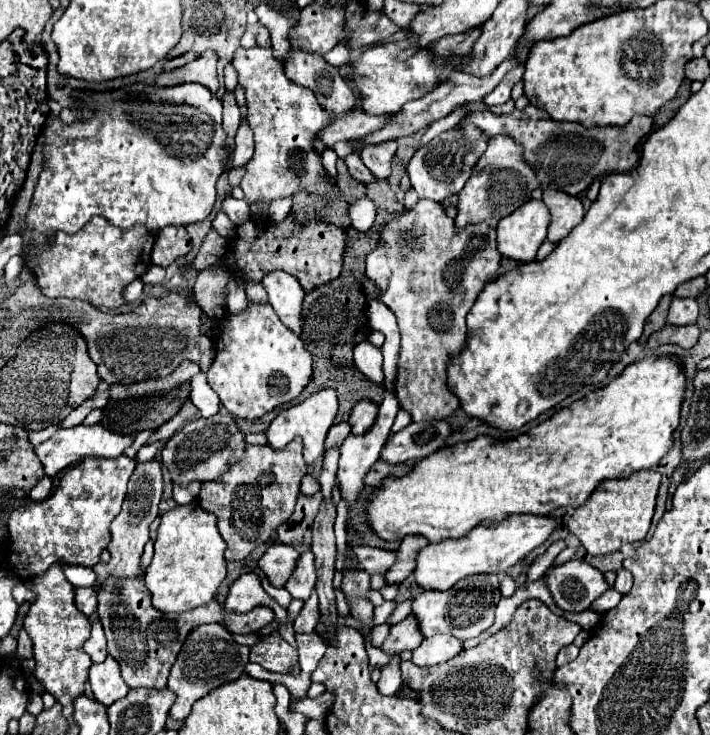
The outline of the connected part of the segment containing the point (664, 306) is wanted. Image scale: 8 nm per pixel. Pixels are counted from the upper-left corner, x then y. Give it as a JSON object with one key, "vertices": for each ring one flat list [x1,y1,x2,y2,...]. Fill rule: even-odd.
{"vertices":[[665,295,661,301,659,301,659,305,657,305,657,309,651,313,651,317,647,319,647,323,645,323,645,331,643,331,643,337,639,339,639,343,643,345,645,343,645,339,651,335,651,333,655,333,655,331,659,331,667,321,665,321,665,317,667,317,667,309,669,309,669,303,671,303,671,295]]}

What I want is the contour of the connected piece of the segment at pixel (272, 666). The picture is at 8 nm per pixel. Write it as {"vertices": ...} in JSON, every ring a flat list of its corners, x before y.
{"vertices":[[271,633,261,643,251,647,249,659,267,671,287,673,291,665,297,665,297,651,287,641,283,641,279,633]]}

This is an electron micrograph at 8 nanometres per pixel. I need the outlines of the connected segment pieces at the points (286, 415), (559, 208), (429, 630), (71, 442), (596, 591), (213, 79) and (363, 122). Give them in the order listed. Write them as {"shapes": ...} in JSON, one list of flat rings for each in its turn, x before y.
{"shapes":[[[321,389,313,395,309,395,305,401,289,407,287,411,281,411,273,423,269,425,267,429,267,439,269,439,269,445,273,449,283,449,295,435,301,435,303,437,303,453,305,453,305,461,309,465,317,463,317,461,323,461,323,455,325,455,325,447,323,447,323,441,327,437,327,431,329,427,333,425,335,421,335,415,337,415,337,391,335,389]],[[543,191,543,203,549,207,551,223,547,229,547,239,557,243,565,237,575,225,583,221,583,205,577,197,563,191]],[[475,575,475,577,465,577,463,581,459,581,455,589,419,593,413,601,411,613,419,619,419,627,425,637,431,637,435,633,447,633,447,635,453,635,465,641,469,637,477,637,487,627,491,627,493,621,489,621,489,605,497,605,499,599,501,599,499,577,497,575]],[[75,425,69,429,59,429,51,439,47,439,45,443,37,445,37,457,41,459,43,467,45,467,45,475,53,477,57,475,61,469,77,465,83,459,115,459,125,455,125,451,133,445,133,437,131,435,119,435,119,433,111,433,107,429,103,429,101,425]],[[579,559,549,567,543,581,557,607,577,613,585,611,599,595,611,589,601,569]],[[207,49,205,53,201,53,195,61,179,67,179,69,173,69,173,71,167,71,163,75,159,75,155,79,157,85,179,85,179,83,201,83,205,85,209,91,217,91,219,89,219,83,217,83,217,53]],[[353,113,351,117,337,117,331,125,321,129,319,139,325,145,333,145,337,141,351,141,367,137,375,131,381,131,397,113,385,113,385,115,367,115,367,113]]]}

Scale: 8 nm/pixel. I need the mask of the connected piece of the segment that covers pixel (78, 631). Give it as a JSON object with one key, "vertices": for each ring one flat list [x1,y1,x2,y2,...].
{"vertices":[[55,563,43,575,25,581,25,587,37,597,25,615,25,631,33,641,33,657,37,661,33,677,55,695,63,709,69,711,67,717,71,719,71,703,85,693,87,671,91,667,91,659,83,651,83,641,87,641,91,633,91,623,75,607,75,587,67,581,63,569,65,563]]}

